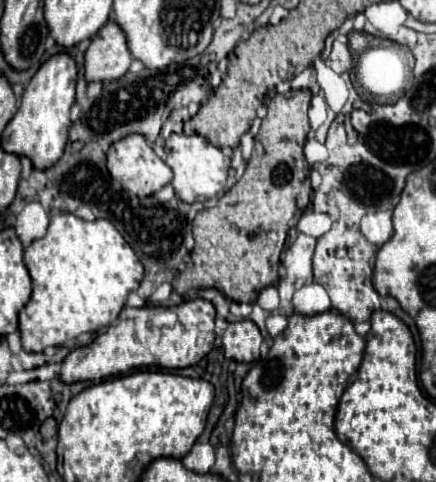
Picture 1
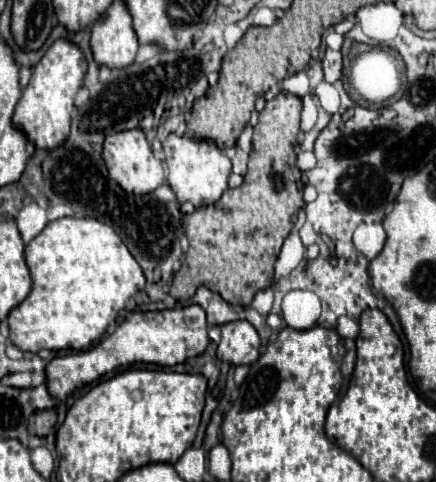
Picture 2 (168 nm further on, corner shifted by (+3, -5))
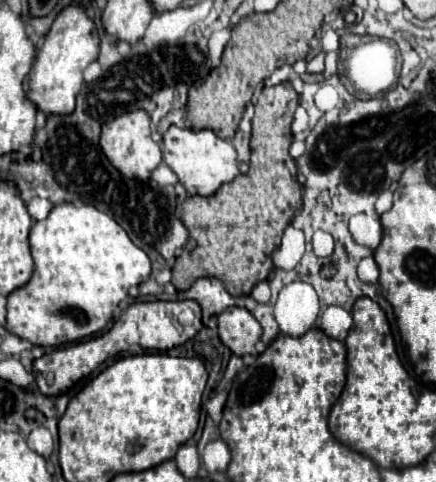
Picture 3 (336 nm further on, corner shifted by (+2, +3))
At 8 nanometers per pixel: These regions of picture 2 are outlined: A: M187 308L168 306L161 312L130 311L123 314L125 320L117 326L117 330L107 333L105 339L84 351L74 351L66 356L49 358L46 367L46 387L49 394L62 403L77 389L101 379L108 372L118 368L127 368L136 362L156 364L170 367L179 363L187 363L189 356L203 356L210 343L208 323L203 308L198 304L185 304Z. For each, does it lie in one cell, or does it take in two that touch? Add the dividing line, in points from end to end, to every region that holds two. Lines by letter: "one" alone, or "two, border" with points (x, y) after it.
A: one

